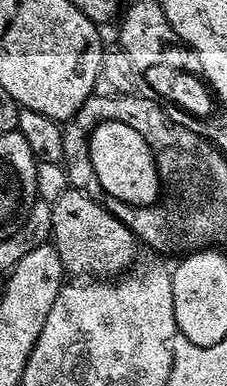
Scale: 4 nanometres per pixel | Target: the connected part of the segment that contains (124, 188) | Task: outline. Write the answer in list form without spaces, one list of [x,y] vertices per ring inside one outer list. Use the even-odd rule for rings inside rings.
[[[103,121],[92,128],[88,136],[88,154],[92,170],[96,176],[95,184],[100,185],[121,206],[153,205],[158,200],[162,188],[160,172],[156,166],[156,154],[151,147],[134,131],[134,127],[126,127],[126,123]]]

